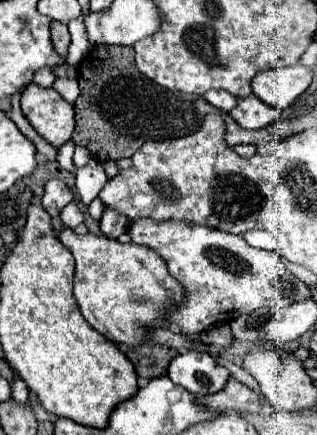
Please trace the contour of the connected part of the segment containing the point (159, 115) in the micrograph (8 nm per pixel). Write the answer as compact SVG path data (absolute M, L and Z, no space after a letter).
M94 47L78 65L80 97L74 103L76 129L72 141L86 147L94 159L118 161L132 157L146 141L168 141L202 127L196 95L164 89L144 77L134 65L132 47Z

